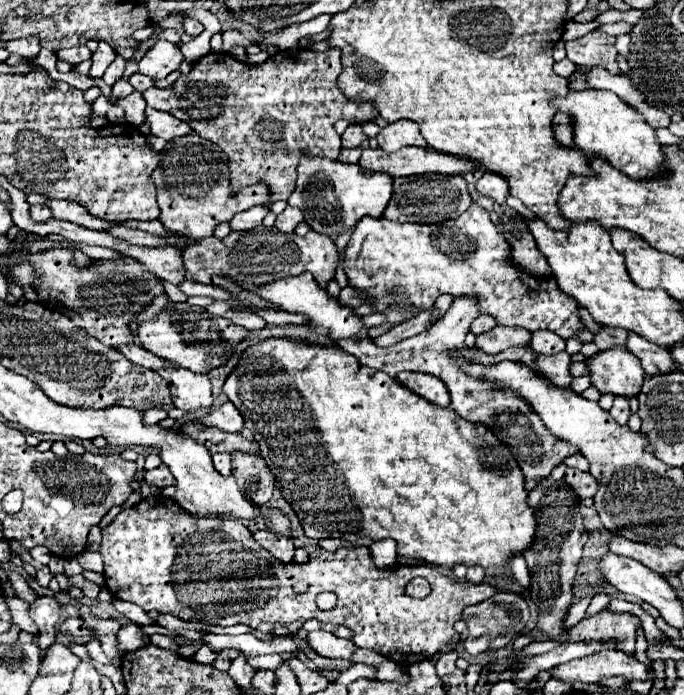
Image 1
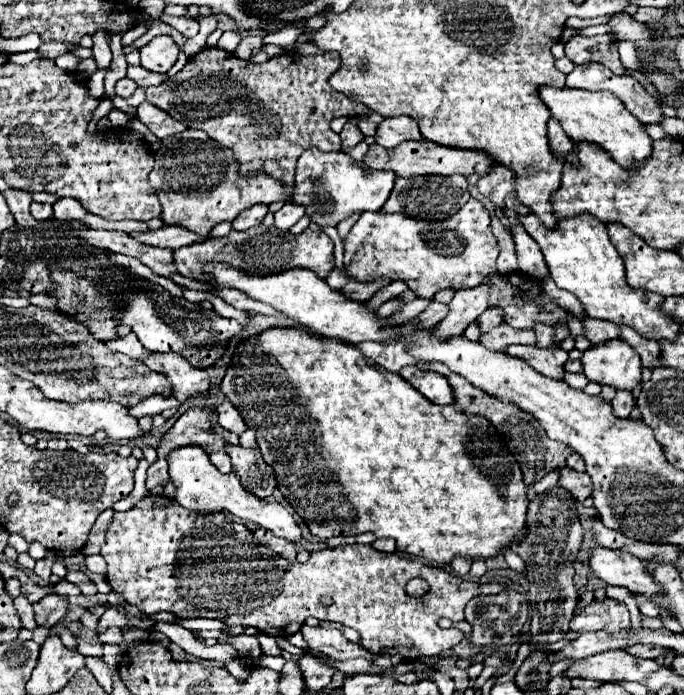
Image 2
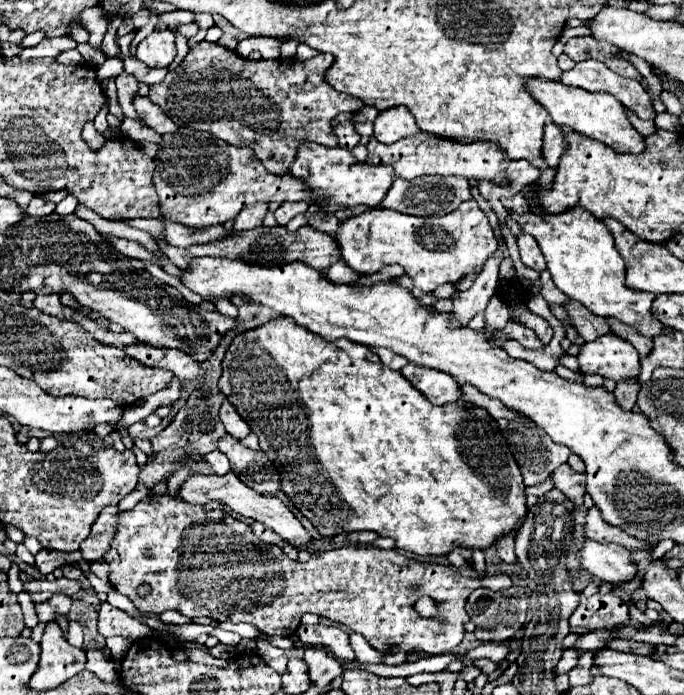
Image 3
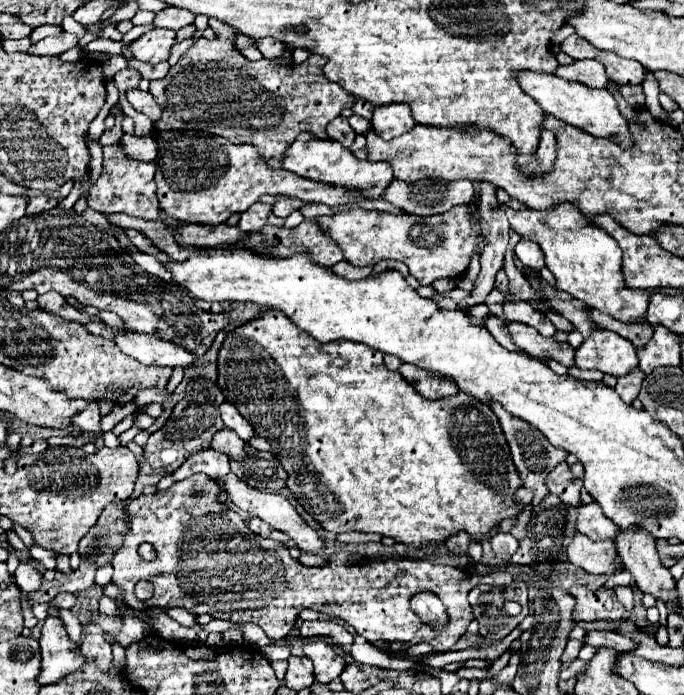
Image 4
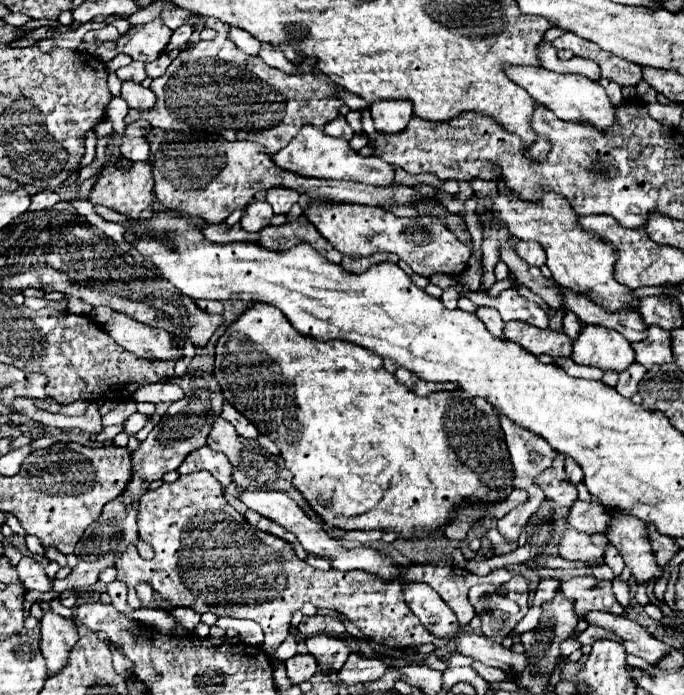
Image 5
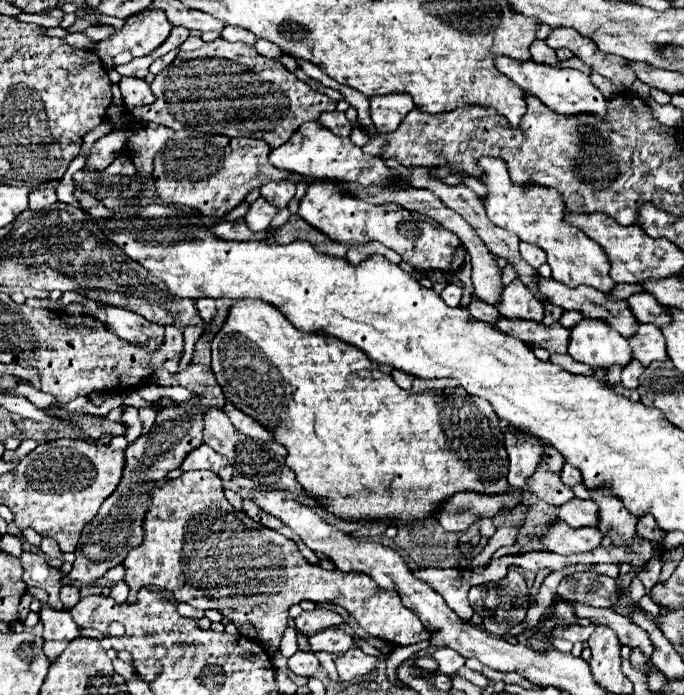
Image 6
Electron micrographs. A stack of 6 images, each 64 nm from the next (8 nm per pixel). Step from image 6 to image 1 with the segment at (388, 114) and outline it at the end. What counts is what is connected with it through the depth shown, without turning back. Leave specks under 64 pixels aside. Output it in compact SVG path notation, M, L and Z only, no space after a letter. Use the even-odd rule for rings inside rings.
M398 120L398 122L390 124L388 128L380 130L376 140L378 140L378 146L386 152L396 152L404 146L418 146L418 148L428 150L428 144L420 134L418 124L410 122L410 120Z

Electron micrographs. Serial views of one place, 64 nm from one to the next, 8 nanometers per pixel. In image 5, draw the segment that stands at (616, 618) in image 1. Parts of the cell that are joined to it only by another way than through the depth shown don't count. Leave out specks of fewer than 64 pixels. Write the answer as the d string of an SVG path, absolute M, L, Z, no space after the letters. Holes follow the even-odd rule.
M592 576L572 578L562 584L560 592L574 602L574 612L578 618L584 618L594 610L610 612L616 616L624 614L624 608L618 604L612 592L612 582L602 582Z

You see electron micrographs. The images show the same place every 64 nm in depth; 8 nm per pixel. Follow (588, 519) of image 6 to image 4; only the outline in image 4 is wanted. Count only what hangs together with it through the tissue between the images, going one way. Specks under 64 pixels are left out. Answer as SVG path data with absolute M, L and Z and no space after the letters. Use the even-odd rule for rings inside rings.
M592 502L592 504L580 504L578 506L578 532L588 536L590 540L614 540L616 534L620 532L620 528L616 524L612 524L612 520L608 520L602 512L602 508Z

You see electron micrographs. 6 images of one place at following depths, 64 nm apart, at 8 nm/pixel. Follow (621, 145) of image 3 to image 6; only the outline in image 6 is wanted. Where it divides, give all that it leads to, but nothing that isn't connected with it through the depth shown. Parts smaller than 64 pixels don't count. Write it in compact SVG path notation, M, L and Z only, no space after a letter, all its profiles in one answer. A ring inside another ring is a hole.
M498 56L496 58L496 68L504 76L508 76L514 84L518 84L524 92L528 92L530 96L536 96L538 100L542 100L556 114L562 114L562 116L594 114L594 116L604 118L606 112L608 112L604 94L590 82L590 76L584 74L584 72L578 72L578 70L572 70L572 68L546 66L546 64L538 64L534 60L516 62L516 60L506 58L506 56Z

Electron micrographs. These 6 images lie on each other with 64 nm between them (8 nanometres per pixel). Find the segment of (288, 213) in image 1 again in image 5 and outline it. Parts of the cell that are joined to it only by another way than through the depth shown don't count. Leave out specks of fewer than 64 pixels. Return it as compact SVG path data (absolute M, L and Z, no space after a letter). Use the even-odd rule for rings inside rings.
M290 188L268 190L268 204L274 208L274 214L288 214L296 202L298 202L298 196Z

